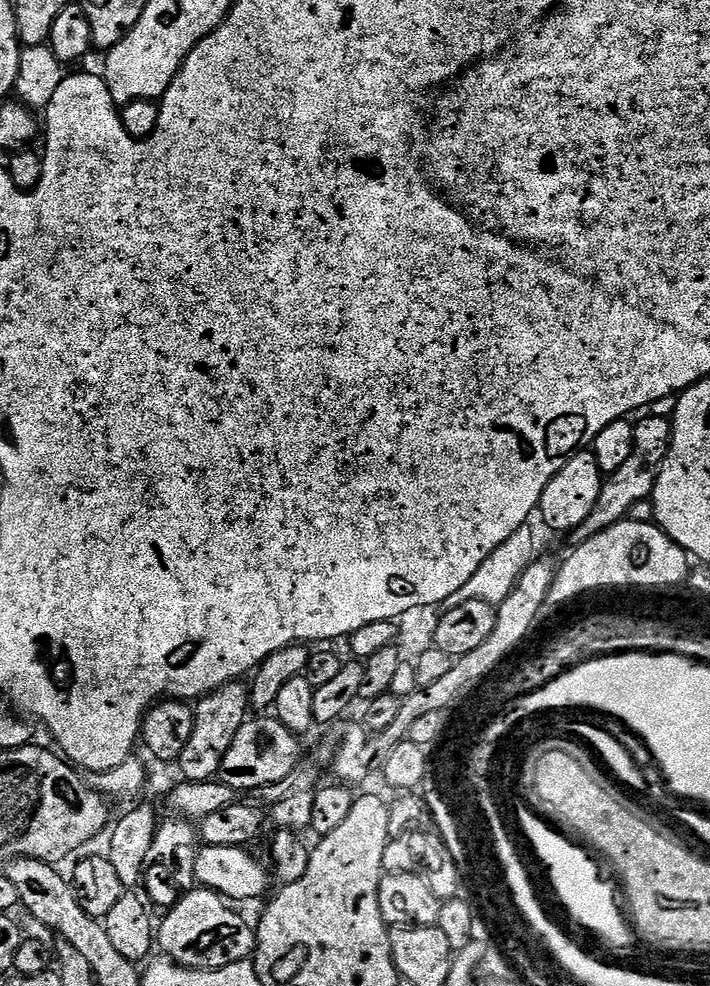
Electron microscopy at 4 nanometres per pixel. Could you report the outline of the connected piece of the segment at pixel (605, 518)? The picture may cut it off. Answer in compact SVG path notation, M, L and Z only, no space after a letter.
M641 415L641 420L637 419L634 424L634 454L630 454L630 459L605 479L598 502L594 510L590 510L590 518L586 518L586 522L576 528L574 536L577 541L588 540L594 534L614 526L631 513L628 511L635 504L640 504L643 500L645 503L651 497L660 467L664 465L668 448L672 445L672 422L667 415L643 416Z

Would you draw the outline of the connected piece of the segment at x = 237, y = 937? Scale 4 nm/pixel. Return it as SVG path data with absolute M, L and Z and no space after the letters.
M197 886L185 891L167 909L164 921L158 924L158 948L181 968L221 968L249 959L256 950L256 930L247 924L225 897L211 888Z

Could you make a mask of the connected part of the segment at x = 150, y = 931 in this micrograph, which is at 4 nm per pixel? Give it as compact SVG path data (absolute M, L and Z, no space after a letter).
M148 802L136 807L128 814L124 815L111 829L112 836L106 846L106 857L115 869L118 878L125 891L119 898L116 906L110 910L103 919L103 926L109 935L113 947L117 948L118 954L128 961L138 964L154 948L156 940L156 928L154 920L148 914L147 903L138 895L130 892L130 888L137 886L143 879L150 854L150 846L153 845L153 838L156 837L156 830L159 825L159 817L156 816L155 808Z

